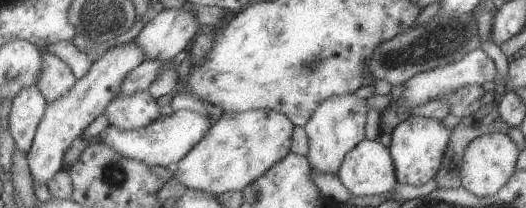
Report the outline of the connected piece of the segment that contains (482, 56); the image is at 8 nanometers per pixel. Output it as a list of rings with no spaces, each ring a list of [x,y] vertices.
[[[479,48],[468,52],[461,61],[456,61],[455,63],[450,63],[443,67],[432,69],[431,71],[414,74],[414,76],[411,76],[402,83],[399,98],[394,101],[394,103],[388,104],[388,106],[380,112],[377,124],[378,135],[380,136],[380,134],[386,132],[390,133],[396,125],[405,121],[416,107],[425,105],[428,101],[442,97],[444,94],[450,95],[460,87],[466,87],[467,85],[481,86],[484,82],[494,80],[496,75],[494,62]]]

